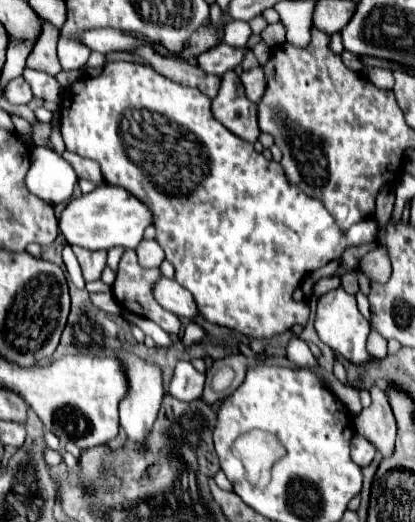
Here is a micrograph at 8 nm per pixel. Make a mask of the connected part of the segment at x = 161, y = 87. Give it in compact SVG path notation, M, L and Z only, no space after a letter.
M109 62L109 64L105 64L105 68L99 76L83 76L77 82L73 82L71 86L67 86L63 90L63 100L61 100L61 134L63 134L63 142L65 142L67 150L71 150L79 156L97 160L101 164L101 172L103 172L103 178L107 184L121 186L121 188L129 190L133 196L137 196L141 202L145 202L149 206L149 210L155 214L153 224L157 228L157 242L165 250L165 258L175 266L175 280L195 296L201 316L205 320L209 320L211 324L233 328L233 330L237 330L245 336L251 336L251 338L271 338L275 334L289 330L293 324L305 326L305 322L309 318L309 304L305 300L303 302L293 300L293 290L299 286L303 276L307 276L309 272L313 272L317 268L323 268L331 260L337 260L345 248L369 244L369 242L375 242L375 238L377 238L375 220L359 222L359 224L351 226L347 236L341 234L333 216L327 212L327 208L317 198L311 198L305 192L301 192L301 188L289 184L289 180L285 178L285 174L281 170L281 164L277 164L273 160L265 160L265 156L261 152L257 152L253 148L253 144L247 144L245 140L233 136L223 124L215 122L215 118L211 114L211 100L205 98L205 94L201 94L197 88L179 86L173 80L157 74L149 66L131 64L131 62Z

